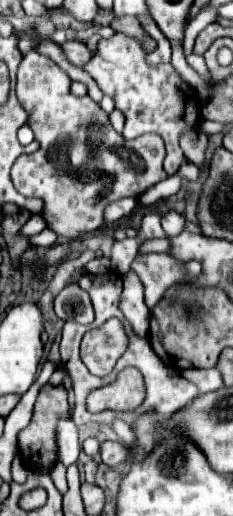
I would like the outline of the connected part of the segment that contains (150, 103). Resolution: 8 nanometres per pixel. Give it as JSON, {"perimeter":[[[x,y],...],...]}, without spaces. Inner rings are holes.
{"perimeter":[[[116,33],[110,39],[102,39],[98,43],[98,49],[94,57],[86,63],[84,71],[92,75],[92,79],[98,83],[98,87],[110,95],[116,103],[116,109],[120,109],[126,117],[124,125],[124,139],[136,139],[144,133],[156,133],[166,143],[166,173],[174,175],[180,161],[184,159],[184,153],[178,145],[178,139],[184,131],[194,129],[200,117],[198,109],[198,97],[196,93],[182,81],[182,77],[172,69],[172,65],[160,65],[150,67],[144,61],[146,53],[140,47],[140,43],[124,33]]]}

